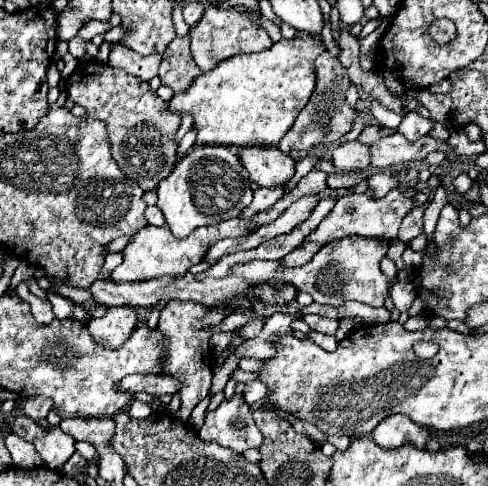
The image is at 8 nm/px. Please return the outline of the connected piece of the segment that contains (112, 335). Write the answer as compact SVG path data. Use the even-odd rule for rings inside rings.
M117 306L109 308L103 318L91 318L87 328L99 346L115 350L131 336L135 324L137 312L131 310L131 306Z

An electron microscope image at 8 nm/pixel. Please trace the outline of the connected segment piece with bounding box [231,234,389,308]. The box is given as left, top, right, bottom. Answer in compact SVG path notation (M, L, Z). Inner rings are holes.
M345 236L339 240L333 240L325 244L305 266L299 266L295 270L281 270L279 262L261 262L253 260L243 266L235 266L231 274L247 278L251 282L267 282L273 278L287 280L293 284L297 290L309 292L315 302L319 304L329 304L329 306L341 306L343 302L357 300L369 306L383 306L385 298L389 296L389 278L381 272L379 262L387 254L389 242L385 238L371 238L371 236Z

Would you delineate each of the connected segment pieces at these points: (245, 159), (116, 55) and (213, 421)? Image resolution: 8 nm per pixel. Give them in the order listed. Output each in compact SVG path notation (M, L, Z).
M241 148L239 158L251 174L251 180L263 188L283 186L295 174L295 160L279 148Z
M111 44L111 54L109 54L109 66L121 68L129 72L131 76L137 76L141 80L151 80L157 76L157 68L161 64L161 54L153 56L141 56L139 52L125 48L121 44Z
M237 394L231 400L223 400L215 412L207 414L197 436L205 442L217 442L219 446L231 448L237 454L259 448L263 442L249 406Z

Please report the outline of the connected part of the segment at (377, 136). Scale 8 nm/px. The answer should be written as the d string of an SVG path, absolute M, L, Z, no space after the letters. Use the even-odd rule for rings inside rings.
M367 126L367 128L361 132L359 142L363 142L363 144L375 144L375 142L379 142L379 140L385 136L385 132L387 132L387 130L383 130L381 126Z

